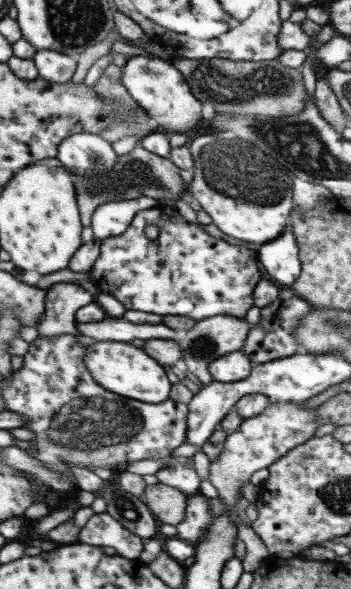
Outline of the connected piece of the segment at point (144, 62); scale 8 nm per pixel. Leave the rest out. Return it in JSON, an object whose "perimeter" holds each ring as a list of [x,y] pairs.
{"perimeter":[[[128,56],[120,68],[121,85],[137,105],[152,119],[153,126],[165,133],[189,132],[201,122],[201,103],[193,98],[182,74],[159,57]]]}

